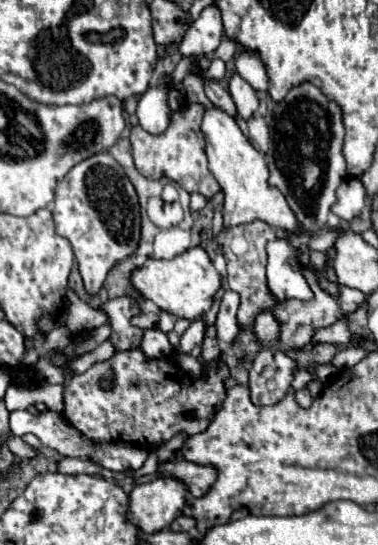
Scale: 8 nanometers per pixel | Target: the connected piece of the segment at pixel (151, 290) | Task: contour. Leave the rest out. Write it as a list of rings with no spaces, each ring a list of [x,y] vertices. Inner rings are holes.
[[[191,247],[169,261],[147,259],[147,263],[133,273],[131,283],[145,299],[157,303],[159,309],[165,309],[175,317],[195,321],[211,309],[213,297],[221,289],[221,279],[223,277],[211,263],[207,251],[203,247]]]

